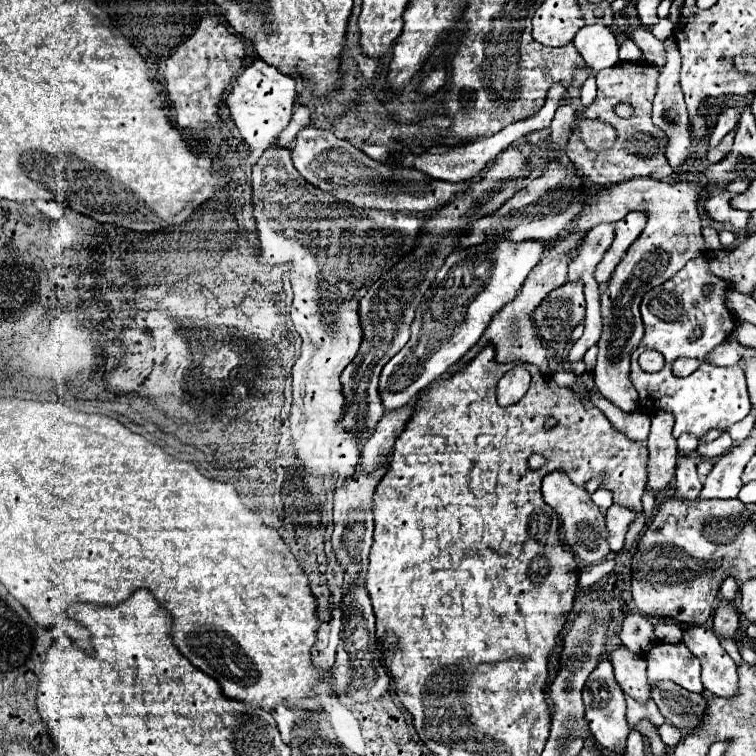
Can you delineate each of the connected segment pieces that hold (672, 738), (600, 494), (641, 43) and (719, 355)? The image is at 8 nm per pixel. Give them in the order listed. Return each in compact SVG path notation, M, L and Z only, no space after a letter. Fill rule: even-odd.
M664 723L662 727L658 727L658 735L662 737L662 741L664 741L668 747L674 747L674 745L682 739L680 729L676 729L676 727L670 725L670 723Z
M600 487L600 489L592 495L592 499L594 499L594 503L596 503L602 511L606 511L606 509L612 505L612 491L606 489L606 487Z
M644 25L636 27L634 33L632 33L632 41L642 49L646 61L650 65L656 65L656 67L664 67L664 61L666 61L666 49L664 49L664 43L658 41Z
M728 339L724 343L718 345L718 349L712 349L712 353L708 353L708 361L712 361L712 365L720 365L720 367L728 367L728 365L736 365L740 361L740 345L736 343L736 339Z

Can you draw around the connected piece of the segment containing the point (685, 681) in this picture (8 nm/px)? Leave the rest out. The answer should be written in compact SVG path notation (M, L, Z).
M656 643L646 655L646 663L650 683L670 679L692 693L704 693L704 685L700 681L700 661L688 653L688 647L684 647L684 643Z

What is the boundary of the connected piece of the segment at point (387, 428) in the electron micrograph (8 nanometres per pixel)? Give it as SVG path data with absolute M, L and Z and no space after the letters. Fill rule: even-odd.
M408 403L402 409L394 409L394 411L384 413L376 431L372 433L372 437L362 447L360 467L364 471L368 471L368 469L372 471L372 469L380 467L380 463L388 457L394 441L404 431L404 427L412 415L414 415L414 403Z

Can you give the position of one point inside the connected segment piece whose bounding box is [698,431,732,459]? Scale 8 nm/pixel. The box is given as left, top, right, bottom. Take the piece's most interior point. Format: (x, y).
(712, 450)

